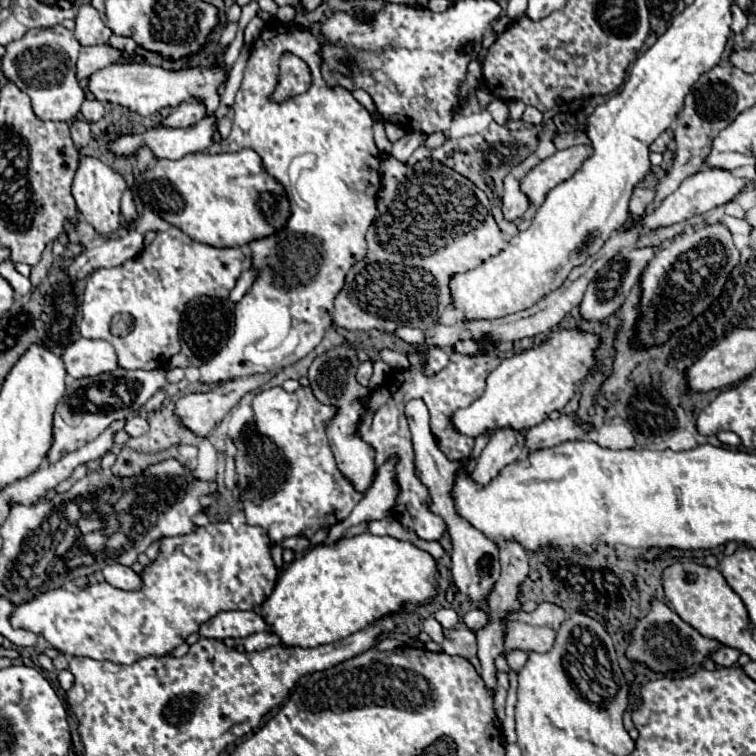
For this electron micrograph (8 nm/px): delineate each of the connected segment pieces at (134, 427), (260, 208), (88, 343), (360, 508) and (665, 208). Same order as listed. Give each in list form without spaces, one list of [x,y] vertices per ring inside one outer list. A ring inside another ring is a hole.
[[[131,416],[131,418],[127,418],[125,432],[127,432],[129,436],[141,436],[141,434],[145,434],[147,430],[149,430],[149,424],[147,424],[145,418],[141,418],[141,416]]]
[[[251,148],[231,152],[231,154],[207,154],[207,152],[195,152],[187,154],[179,160],[157,160],[153,170],[143,172],[137,178],[137,194],[149,210],[159,214],[169,224],[183,230],[189,238],[209,244],[215,248],[237,248],[245,246],[253,240],[271,236],[273,232],[279,232],[285,228],[291,212],[289,198],[285,194],[285,188],[265,172],[263,162],[259,154]]]
[[[79,338],[61,352],[61,360],[73,378],[93,378],[117,368],[117,354],[105,340]]]
[[[389,460],[379,468],[377,478],[371,488],[365,492],[363,500],[353,508],[353,512],[327,530],[325,544],[335,544],[341,538],[353,538],[367,530],[367,524],[373,520],[389,518],[397,498],[397,482],[395,482],[395,460]]]
[[[705,168],[701,170],[699,174],[695,176],[689,176],[687,180],[683,180],[683,184],[671,194],[665,198],[665,202],[651,214],[647,216],[641,226],[649,228],[649,230],[657,230],[661,226],[669,226],[669,224],[675,224],[675,222],[683,222],[687,218],[693,218],[695,214],[703,214],[707,210],[713,210],[717,206],[723,206],[727,202],[731,202],[747,184],[751,184],[753,178],[747,178],[747,176],[737,176],[735,172],[729,172],[729,170],[721,170],[721,168]]]

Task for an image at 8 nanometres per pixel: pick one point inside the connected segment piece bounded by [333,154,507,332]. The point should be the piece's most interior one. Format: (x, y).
(431, 223)

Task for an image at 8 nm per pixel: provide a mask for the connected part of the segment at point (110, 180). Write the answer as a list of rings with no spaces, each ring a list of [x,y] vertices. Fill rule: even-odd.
[[[79,156],[79,168],[73,178],[73,198],[77,202],[81,216],[89,224],[93,224],[97,232],[105,238],[111,236],[115,230],[119,230],[119,222],[121,222],[119,206],[121,206],[121,196],[125,188],[127,188],[127,182],[119,172],[115,172],[113,168],[109,168],[107,164],[103,164],[93,156]]]

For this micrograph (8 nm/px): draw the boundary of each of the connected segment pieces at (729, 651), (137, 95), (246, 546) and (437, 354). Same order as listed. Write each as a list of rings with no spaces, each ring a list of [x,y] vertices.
[[[723,646],[723,648],[719,648],[717,652],[711,654],[713,662],[719,664],[719,666],[733,666],[733,664],[737,664],[739,656],[741,656],[741,652],[735,650],[735,648],[729,648],[729,646]]]
[[[109,64],[109,68],[101,68],[101,72],[95,72],[89,76],[89,92],[99,102],[111,102],[125,106],[141,116],[151,116],[163,108],[175,108],[185,100],[191,98],[203,98],[207,114],[213,114],[219,106],[219,94],[217,86],[227,80],[227,72],[223,68],[213,66],[199,66],[199,68],[187,68],[179,72],[169,72],[159,66],[147,66],[147,64]]]
[[[211,522],[205,528],[195,528],[191,534],[181,534],[181,536],[171,536],[161,540],[161,548],[155,560],[151,560],[149,566],[145,566],[139,572],[143,586],[139,590],[133,592],[125,592],[119,588],[113,588],[109,582],[93,582],[87,584],[85,588],[75,588],[75,590],[67,590],[67,588],[55,588],[49,592],[43,592],[41,596],[35,596],[33,600],[27,600],[25,604],[17,604],[13,606],[13,612],[9,616],[9,622],[13,628],[23,628],[23,630],[31,630],[39,636],[43,636],[55,650],[63,652],[65,656],[85,656],[85,658],[93,658],[93,660],[109,660],[113,664],[133,664],[145,656],[167,656],[169,652],[173,652],[179,644],[183,644],[187,640],[189,634],[195,632],[195,626],[201,626],[205,620],[211,620],[213,616],[217,616],[223,610],[259,610],[261,604],[269,598],[269,594],[275,588],[279,570],[275,568],[273,560],[271,560],[271,552],[269,552],[269,536],[261,526],[249,526],[249,524],[241,524],[239,528],[233,528],[231,524],[219,524],[219,522]]]
[[[429,348],[427,350],[427,362],[423,371],[425,374],[435,374],[435,372],[443,370],[447,364],[449,364],[447,352],[443,352],[441,348]]]

